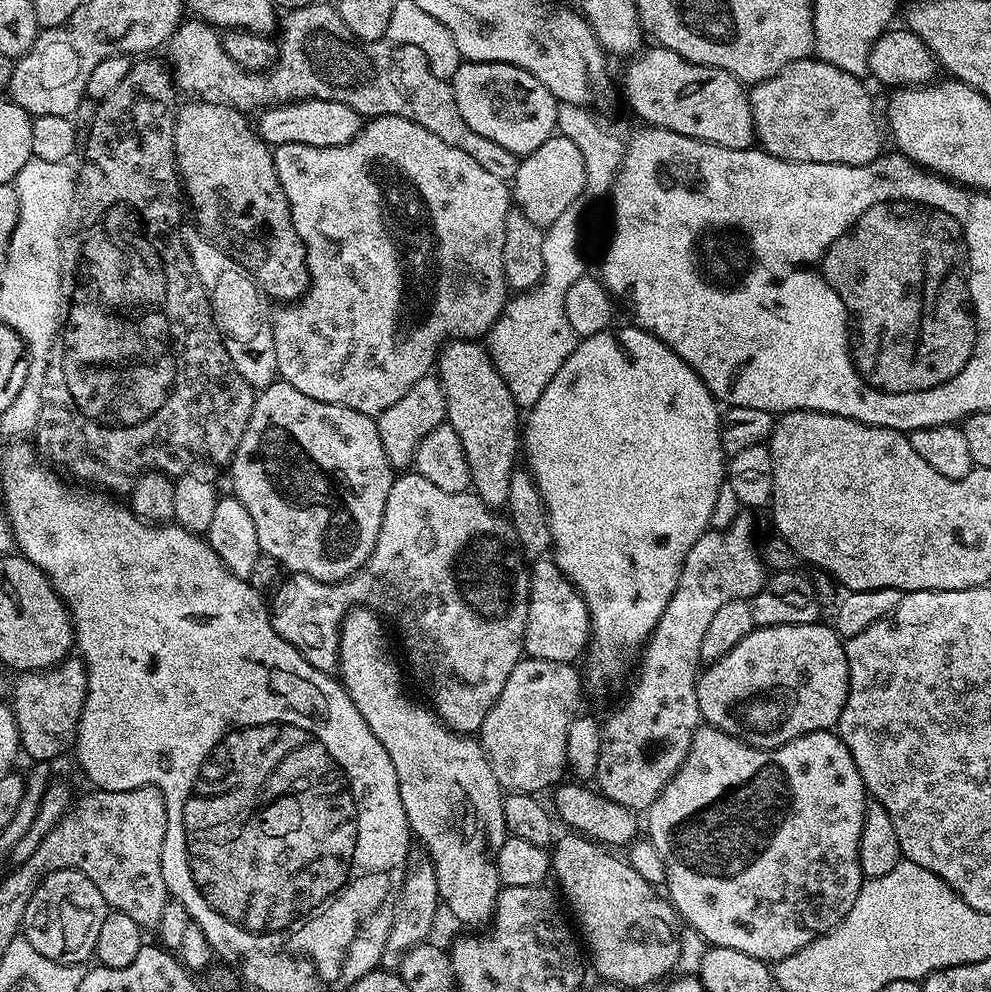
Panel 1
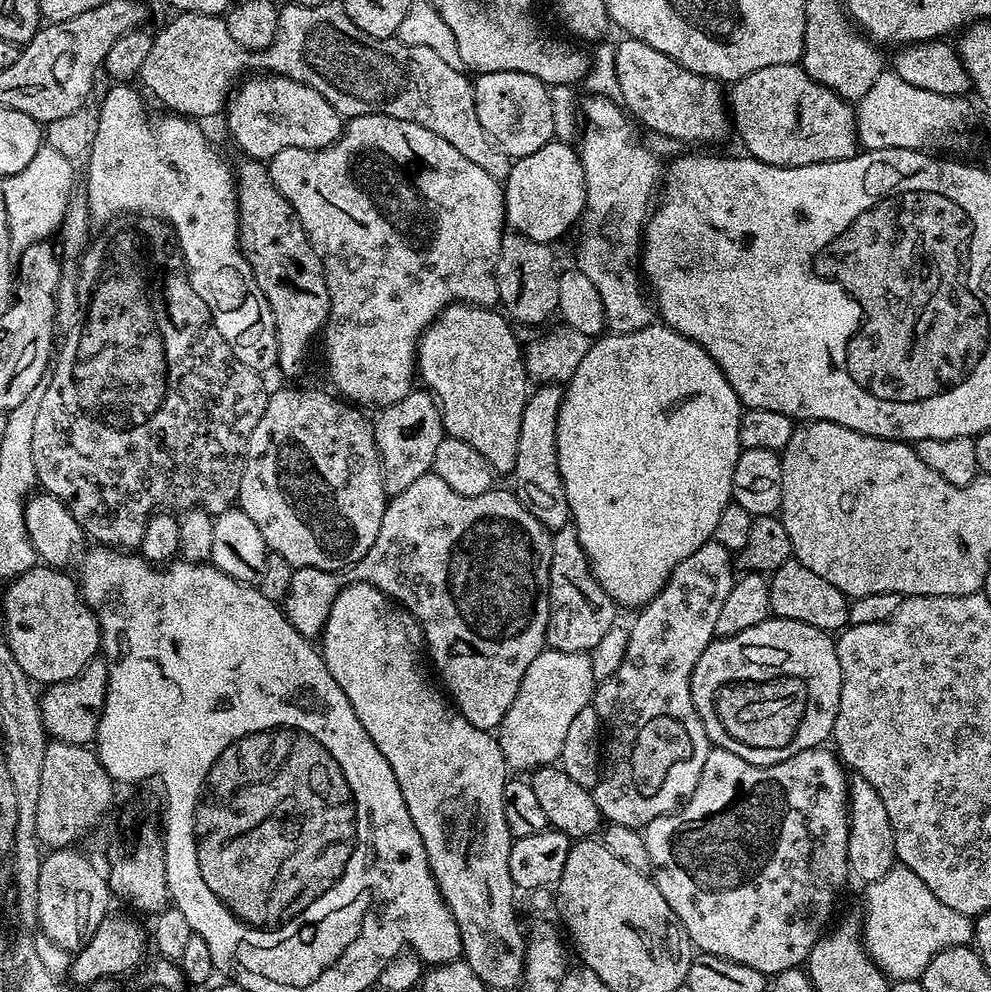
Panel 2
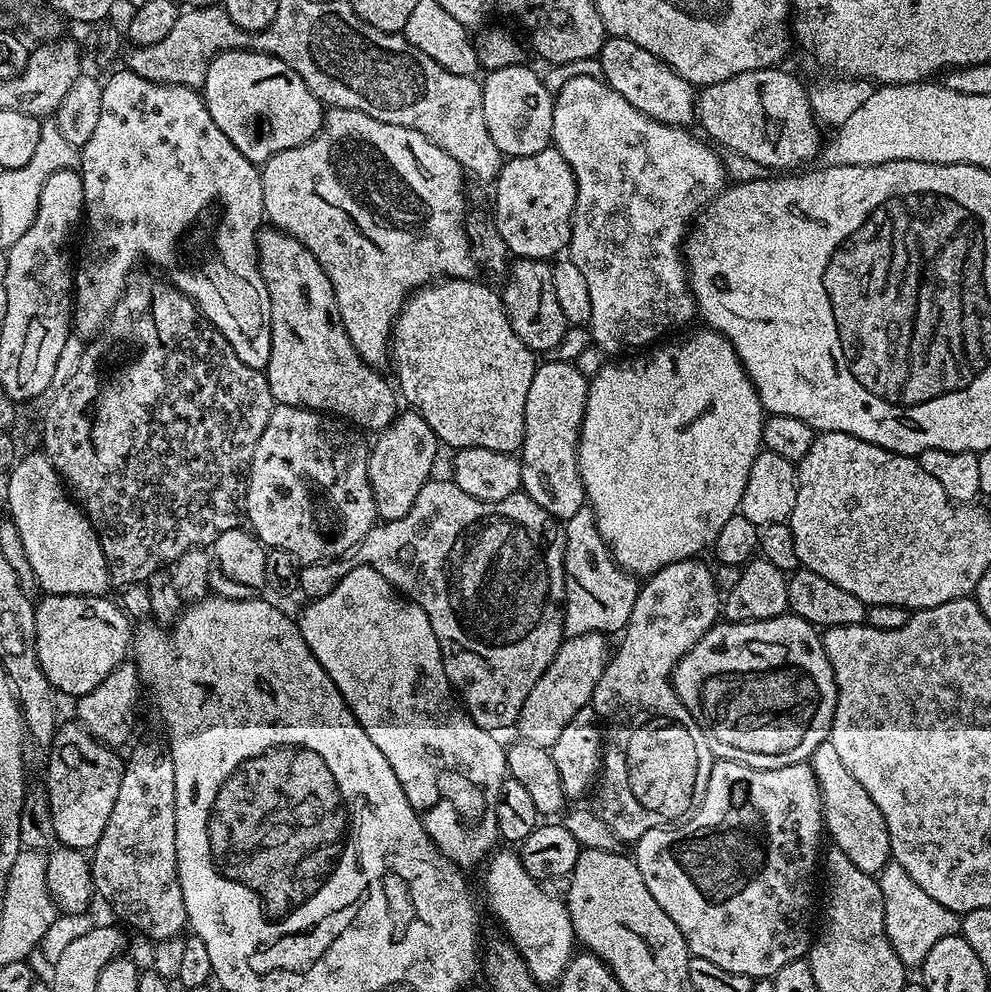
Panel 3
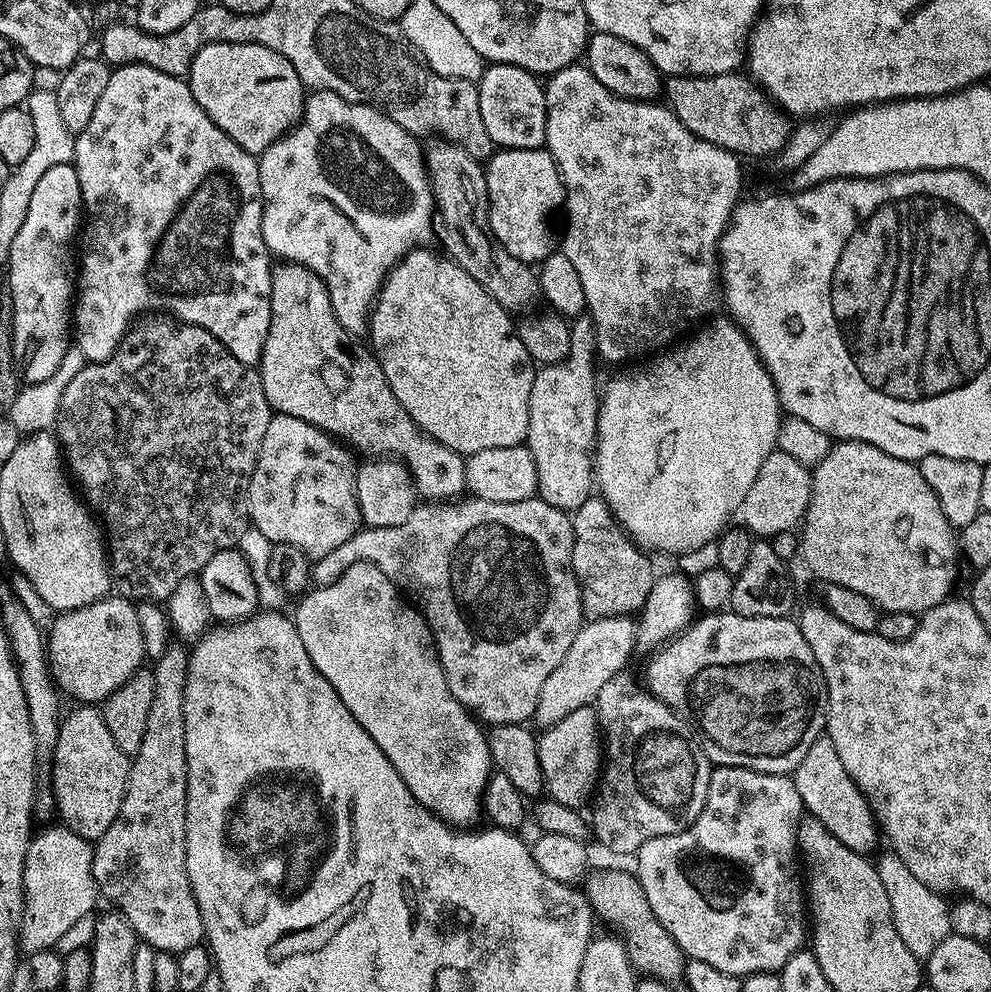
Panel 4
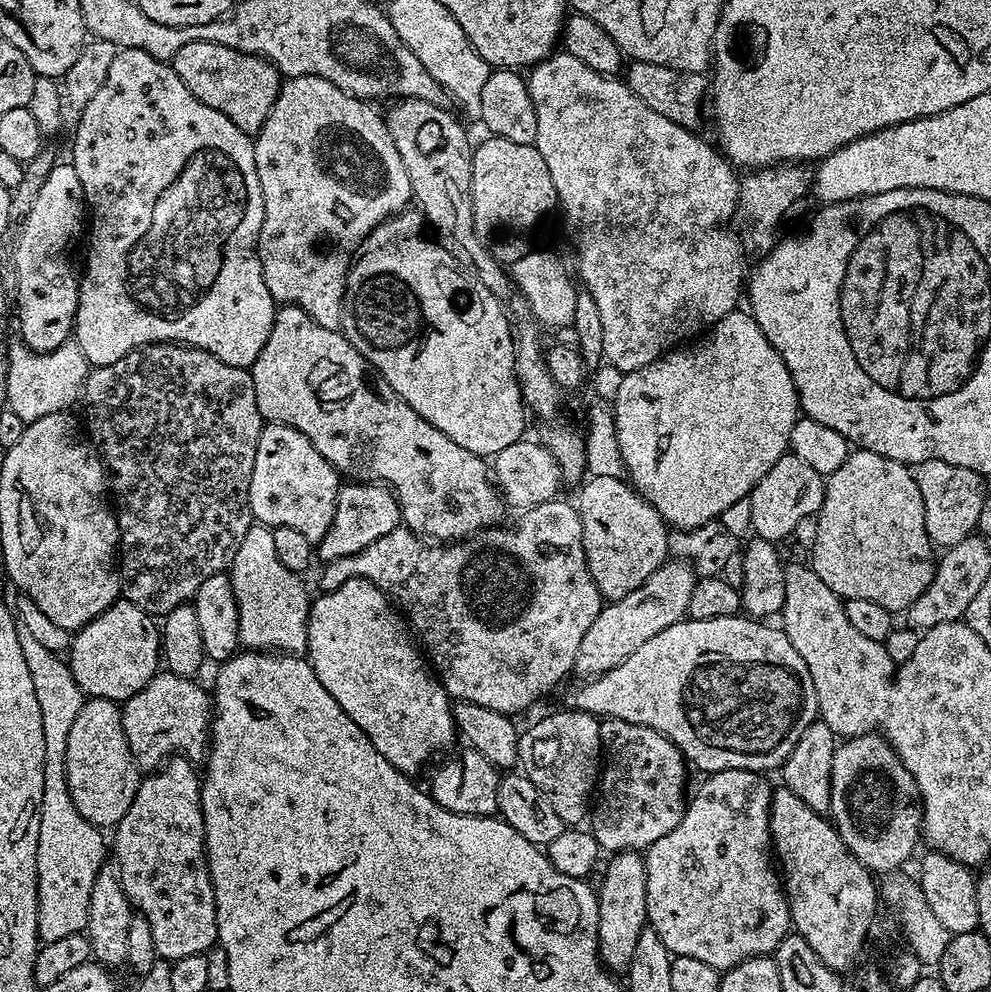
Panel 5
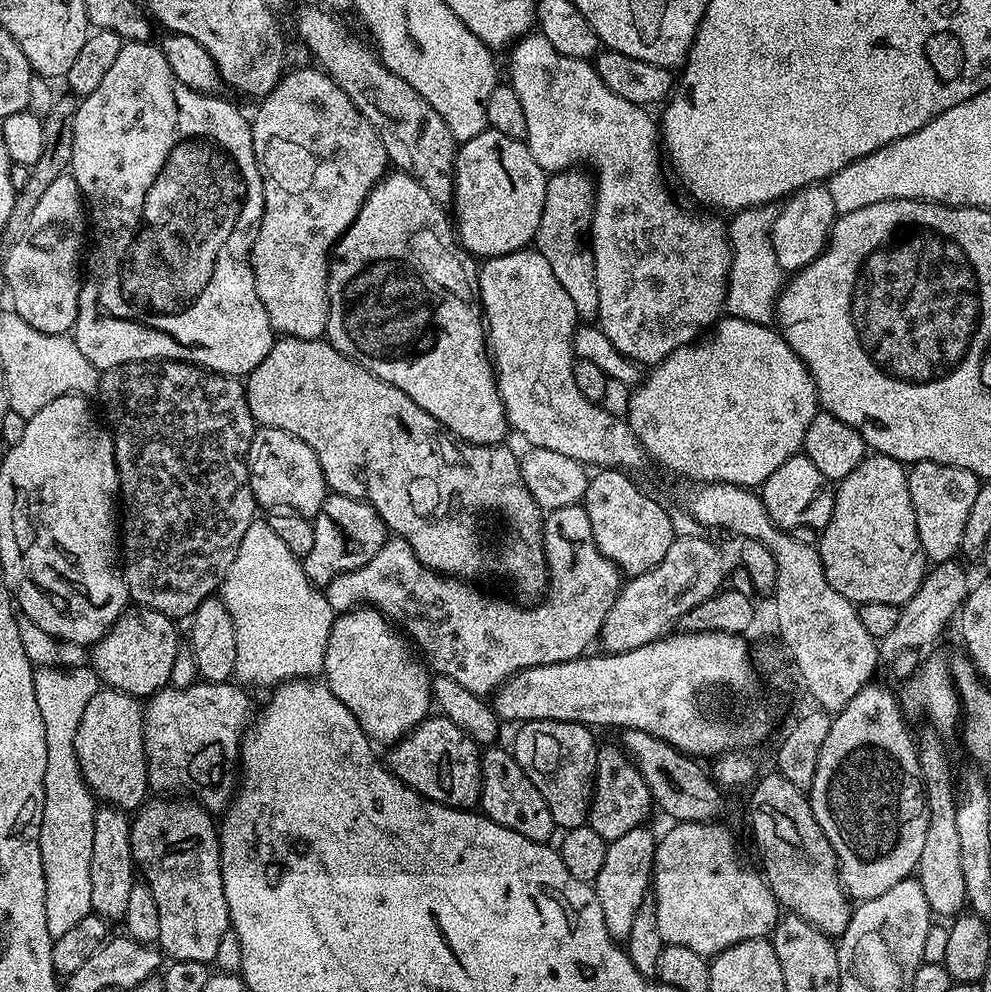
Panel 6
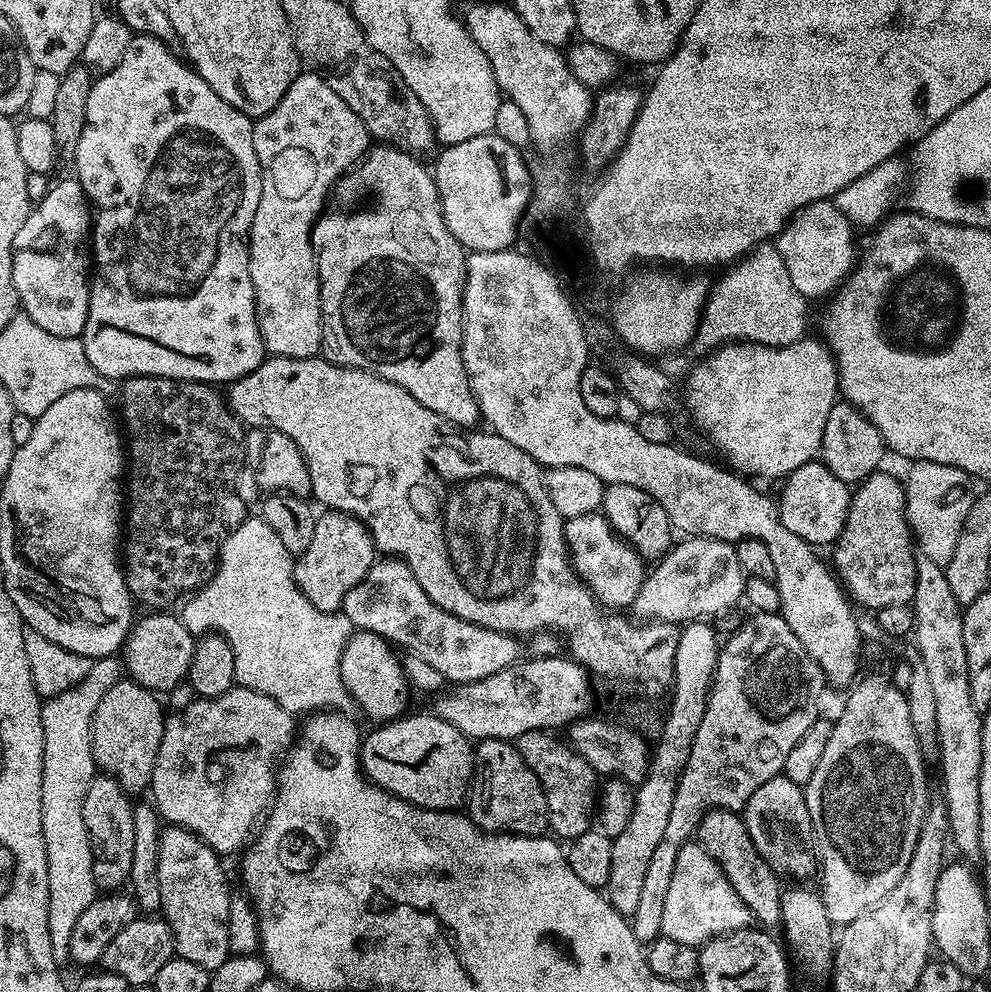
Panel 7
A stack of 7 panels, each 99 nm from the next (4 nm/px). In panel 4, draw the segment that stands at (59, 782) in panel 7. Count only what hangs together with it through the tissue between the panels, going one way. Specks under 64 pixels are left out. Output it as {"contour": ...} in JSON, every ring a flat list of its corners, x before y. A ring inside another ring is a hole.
{"contour":[[56,822,56,825,53,826,53,828,46,828,50,826,44,826,41,828,44,828,35,833,35,836,33,837,33,840,28,843,28,849,26,850,26,862,24,863,24,913,22,914,22,918,20,919,20,930,18,933,18,948,21,953,27,954,29,952,46,952,52,949,55,949,56,944,59,942,59,940,62,938,62,934,66,934,66,930,70,930,70,926,74,926,74,922,78,922,78,918,86,918,87,916,92,916,94,910,92,910,92,907,95,906,96,900,98,901,98,893,96,891,96,883,94,882,94,862,92,861,92,849,93,845,89,843,89,841,84,840,79,836,78,834,74,834,74,830,70,830,69,828,64,827,63,823]]}

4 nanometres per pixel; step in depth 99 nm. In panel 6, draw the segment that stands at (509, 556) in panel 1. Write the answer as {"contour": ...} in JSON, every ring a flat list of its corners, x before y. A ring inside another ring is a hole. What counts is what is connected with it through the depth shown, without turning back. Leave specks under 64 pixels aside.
{"contour":[[583,503,551,509,543,517,542,527,550,587,543,599,536,602,541,604,533,608,523,608,520,604,487,596,467,579,430,571,414,554,412,547,399,538,385,539,378,554,374,554,366,566,338,574,330,583,323,585,322,591,326,602,330,602,337,614,371,606,380,609,397,625,404,624,407,639,419,649,427,667,435,675,454,678,458,686,466,686,466,690,487,697,522,670,570,662,585,655,591,649,588,647,597,643,600,627,606,622,606,614,610,614,610,606,614,606,622,587,620,569,601,554,594,542,594,530,590,530,590,518,586,518]]}

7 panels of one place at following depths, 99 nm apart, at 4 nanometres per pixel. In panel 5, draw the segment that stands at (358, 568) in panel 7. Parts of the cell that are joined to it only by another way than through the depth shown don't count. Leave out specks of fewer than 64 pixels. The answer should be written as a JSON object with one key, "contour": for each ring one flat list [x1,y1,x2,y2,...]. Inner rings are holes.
{"contour":[[380,482,345,483,336,499,334,522,327,534,318,541,319,559,321,556,321,561,327,562,366,550,370,542,378,542,382,534,390,534,401,524,400,504,391,488]]}

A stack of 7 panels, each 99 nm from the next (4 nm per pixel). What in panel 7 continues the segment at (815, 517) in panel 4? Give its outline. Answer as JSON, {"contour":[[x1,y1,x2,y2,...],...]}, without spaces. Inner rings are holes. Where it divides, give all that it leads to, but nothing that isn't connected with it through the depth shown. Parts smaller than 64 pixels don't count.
{"contour":[[877,470,855,485,846,526,831,549,831,563,839,579,846,585,851,597,870,610,879,610,882,606,895,604,911,604,916,585,917,553,914,551,914,535,908,526,908,515,904,512,904,485,899,475,891,476,884,471]]}

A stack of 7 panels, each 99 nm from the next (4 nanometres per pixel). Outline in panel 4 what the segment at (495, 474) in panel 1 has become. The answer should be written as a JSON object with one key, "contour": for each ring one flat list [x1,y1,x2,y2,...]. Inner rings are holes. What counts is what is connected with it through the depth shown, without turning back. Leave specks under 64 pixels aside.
{"contour":[[417,246,393,264,388,275,384,277,383,285,370,312,366,336,367,339,372,339,371,351,374,353,376,361,382,366,382,374,386,374,386,382,390,382,390,390,394,394,394,398,398,398,402,410,406,410,406,414,410,414,410,418,419,426,424,435,431,436,442,446,459,452,465,458,473,456,478,450,521,447,528,438,530,386,534,382,537,369,534,367,532,359,526,354,526,346,522,346,517,329,514,327,513,317,509,312,486,290,482,290,482,286,478,286,478,282,474,282,474,278,470,278,470,274,466,274,466,270,462,270,462,266,458,266,450,258,440,256,435,256,428,246]]}

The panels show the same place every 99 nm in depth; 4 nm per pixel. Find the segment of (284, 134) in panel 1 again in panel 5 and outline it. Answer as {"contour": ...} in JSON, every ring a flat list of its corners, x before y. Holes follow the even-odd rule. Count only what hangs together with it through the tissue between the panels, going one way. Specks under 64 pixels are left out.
{"contour":[[186,42,186,46,172,56,170,63,194,98,206,106,217,108,230,118,230,122,234,122,234,126,238,126,238,130,249,134,259,132,268,121,270,110,280,93,282,77,272,61,239,52,218,42]]}

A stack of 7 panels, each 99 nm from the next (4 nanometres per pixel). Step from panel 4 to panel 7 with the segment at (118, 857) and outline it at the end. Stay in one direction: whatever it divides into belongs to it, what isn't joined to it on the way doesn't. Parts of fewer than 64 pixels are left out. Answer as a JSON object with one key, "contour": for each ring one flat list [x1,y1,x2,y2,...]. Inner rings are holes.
{"contour":[[175,826,161,827,158,842,158,890,162,890,160,912,172,931,175,955,187,958,210,973,222,966,230,954,228,923,234,892,228,889,228,876,220,860,218,853,194,833]]}

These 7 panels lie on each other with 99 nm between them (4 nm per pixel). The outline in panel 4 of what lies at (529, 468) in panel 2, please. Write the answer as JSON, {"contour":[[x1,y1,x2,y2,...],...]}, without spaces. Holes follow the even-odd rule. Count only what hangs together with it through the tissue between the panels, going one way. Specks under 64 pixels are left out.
{"contour":[[581,314,570,324,570,354,560,364,545,364,539,369,530,386,530,426,526,446,534,458,534,466,538,474,536,491,539,499,550,506,560,508,569,514,575,512,582,502,590,499,594,492,594,449,596,447,596,419,600,402,598,384,596,388,596,372,592,363,597,363,596,331,592,317]]}

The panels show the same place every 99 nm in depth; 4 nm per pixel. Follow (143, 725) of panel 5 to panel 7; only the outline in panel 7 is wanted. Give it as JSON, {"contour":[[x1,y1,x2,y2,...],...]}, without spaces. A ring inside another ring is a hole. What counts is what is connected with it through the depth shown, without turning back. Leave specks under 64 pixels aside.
{"contour":[[233,686,220,696,198,698,190,702,186,710,172,712,164,722,150,785,150,800,161,821,194,833,218,854,239,853,253,839,258,825,276,799,278,765,298,735,296,720,297,717,282,710,274,698,239,686]]}

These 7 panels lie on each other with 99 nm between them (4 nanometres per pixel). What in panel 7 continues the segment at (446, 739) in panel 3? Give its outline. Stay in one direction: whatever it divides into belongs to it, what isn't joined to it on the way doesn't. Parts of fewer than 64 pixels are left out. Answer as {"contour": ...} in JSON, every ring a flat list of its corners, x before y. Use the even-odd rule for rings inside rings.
{"contour":[[353,631,346,642,346,650,342,650,342,682,346,682,346,690,354,698,359,711,365,712,372,722,399,720,405,715,408,704,410,685,404,676,404,665,397,649,388,641,373,632]]}

